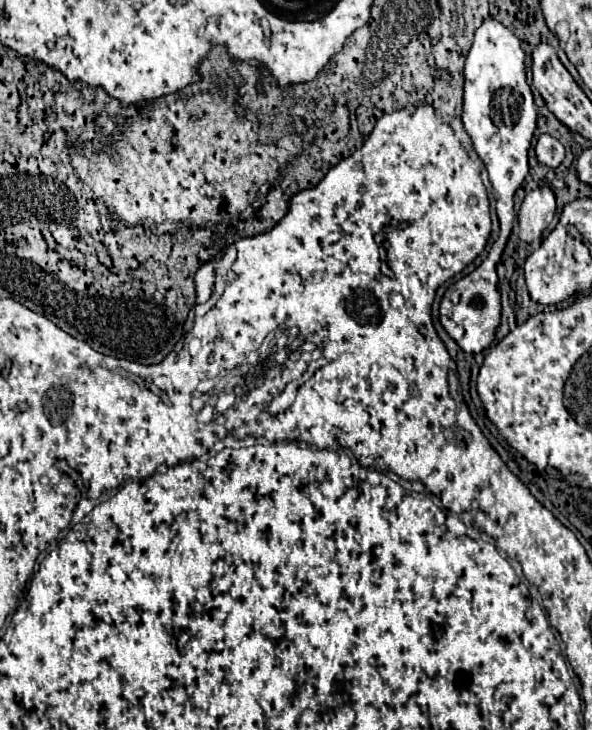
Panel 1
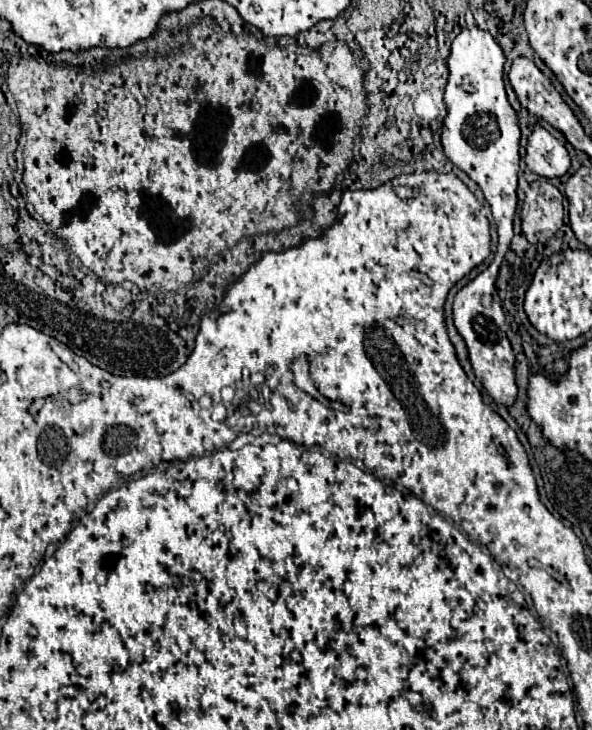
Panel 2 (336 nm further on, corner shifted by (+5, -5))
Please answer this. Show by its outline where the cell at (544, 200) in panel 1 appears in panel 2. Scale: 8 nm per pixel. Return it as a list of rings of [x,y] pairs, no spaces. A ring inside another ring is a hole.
[[[548,179],[532,181],[522,205],[522,233],[530,243],[544,243],[560,227],[562,193]]]

